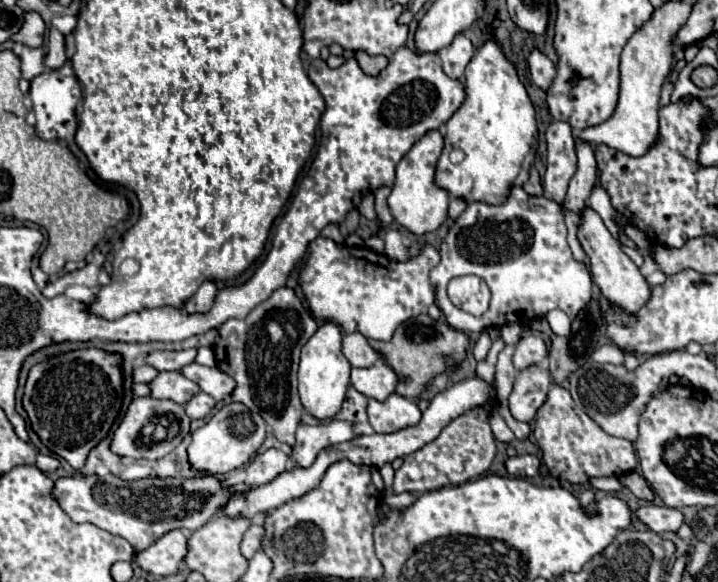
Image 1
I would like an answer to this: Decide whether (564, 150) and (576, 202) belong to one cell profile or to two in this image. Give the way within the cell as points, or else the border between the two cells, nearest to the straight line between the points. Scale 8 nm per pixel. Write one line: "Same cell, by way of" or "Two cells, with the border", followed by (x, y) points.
Two cells, with the border (564, 205), (566, 191), (569, 187), (569, 182), (571, 181), (571, 178), (575, 175), (575, 172), (578, 168), (578, 158), (576, 155), (577, 142)

